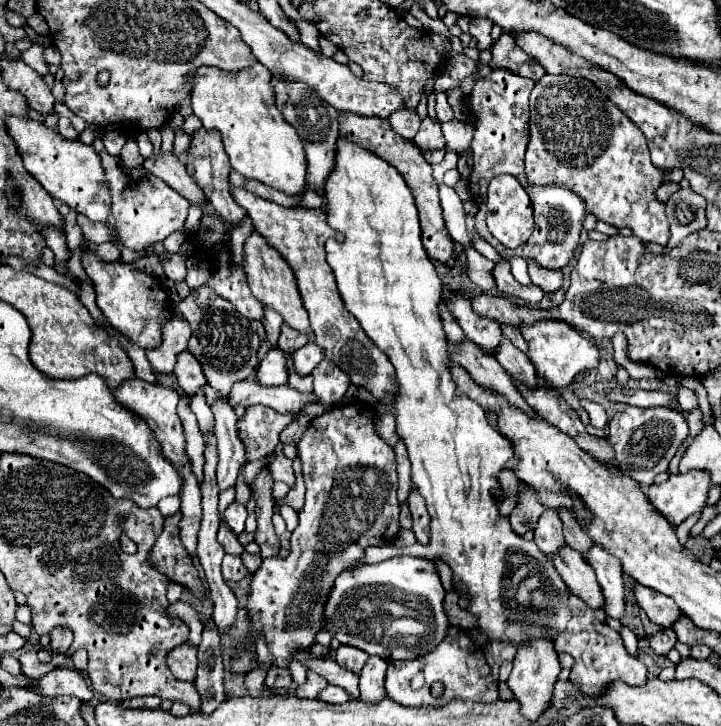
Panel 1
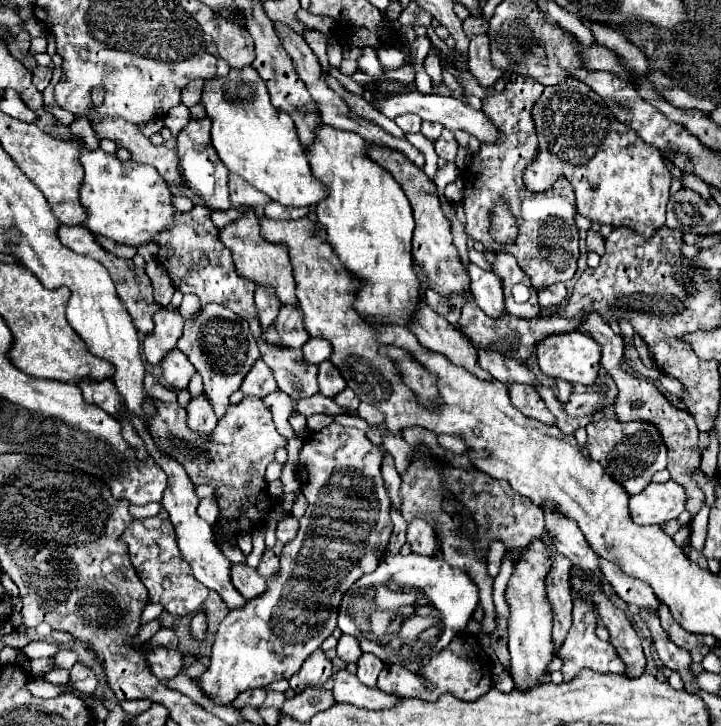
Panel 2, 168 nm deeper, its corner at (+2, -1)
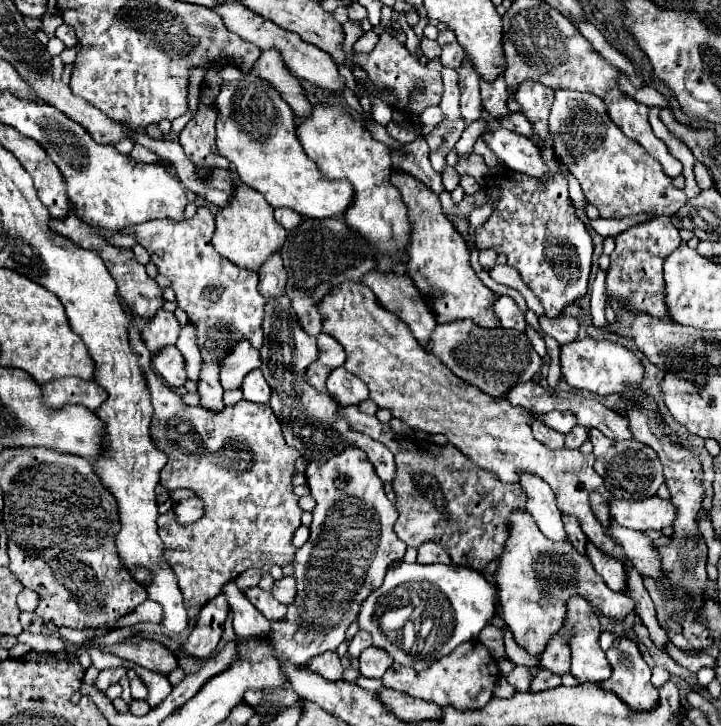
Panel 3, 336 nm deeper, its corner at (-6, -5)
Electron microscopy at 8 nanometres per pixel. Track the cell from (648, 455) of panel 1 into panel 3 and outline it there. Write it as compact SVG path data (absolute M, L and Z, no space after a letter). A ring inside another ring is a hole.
M589 432L589 440L593 444L593 456L595 456L595 472L603 478L605 488L615 498L625 500L645 500L657 494L659 486L663 484L663 468L657 460L655 452L637 442L627 440L625 444L617 444L615 440L609 440L607 436L601 436L601 432Z

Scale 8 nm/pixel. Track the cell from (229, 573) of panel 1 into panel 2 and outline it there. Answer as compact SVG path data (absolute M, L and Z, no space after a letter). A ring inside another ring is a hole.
M233 564L231 582L247 600L251 600L253 596L259 596L263 590L267 590L265 578L259 576L259 572L255 568L251 568L249 564Z

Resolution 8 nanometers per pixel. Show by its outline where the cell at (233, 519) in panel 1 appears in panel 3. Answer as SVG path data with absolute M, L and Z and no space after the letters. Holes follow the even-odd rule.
M185 498L173 504L177 524L191 524L203 516L203 506L199 498Z

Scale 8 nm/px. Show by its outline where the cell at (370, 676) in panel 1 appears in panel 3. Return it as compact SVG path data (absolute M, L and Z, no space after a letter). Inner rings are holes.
M369 646L359 656L359 670L365 678L381 678L391 664L393 664L393 658L385 650L375 646Z

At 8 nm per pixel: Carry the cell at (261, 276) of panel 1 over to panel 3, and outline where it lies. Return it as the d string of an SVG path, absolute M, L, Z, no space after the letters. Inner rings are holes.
M233 178L233 196L229 198L229 204L225 208L219 208L215 214L215 234L213 234L213 246L221 256L231 260L233 264L249 270L259 270L259 266L273 254L279 252L287 230L273 218L273 208L265 204L265 198L253 188L245 188L239 178Z

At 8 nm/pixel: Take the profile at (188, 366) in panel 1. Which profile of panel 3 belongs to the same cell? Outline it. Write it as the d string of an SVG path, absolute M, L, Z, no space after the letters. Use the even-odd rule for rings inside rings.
M175 346L163 348L161 352L153 354L153 366L157 374L171 386L171 388L181 388L187 380L185 376L185 360L181 352Z

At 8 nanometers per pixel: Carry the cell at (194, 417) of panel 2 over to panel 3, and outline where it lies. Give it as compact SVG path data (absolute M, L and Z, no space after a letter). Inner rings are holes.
M205 206L197 208L195 216L183 220L183 224L151 220L121 230L121 234L133 234L137 244L141 244L149 252L151 262L157 266L159 274L171 280L171 288L177 296L177 306L187 312L189 322L197 330L197 346L203 358L197 382L201 406L219 412L221 408L225 408L223 386L219 382L219 364L239 340L249 340L253 348L261 348L261 320L265 298L257 290L257 272L239 268L215 252L211 244L213 232L215 216Z

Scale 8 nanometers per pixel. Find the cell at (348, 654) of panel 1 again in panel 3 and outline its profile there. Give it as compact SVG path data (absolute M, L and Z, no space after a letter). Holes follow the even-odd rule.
M357 632L355 636L353 636L353 640L351 640L351 644L349 644L349 656L353 656L353 658L357 658L365 648L369 648L371 646L371 634L369 632Z

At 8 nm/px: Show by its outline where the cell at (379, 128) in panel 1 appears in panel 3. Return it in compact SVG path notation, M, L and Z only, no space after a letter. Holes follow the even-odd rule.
M405 172L391 174L391 184L401 192L409 212L411 240L407 244L407 274L425 298L427 306L433 310L437 322L445 324L453 320L473 320L483 328L497 328L499 320L493 312L493 302L497 296L471 268L469 248L453 222L445 216L437 194L429 192L429 188L425 188L417 178Z

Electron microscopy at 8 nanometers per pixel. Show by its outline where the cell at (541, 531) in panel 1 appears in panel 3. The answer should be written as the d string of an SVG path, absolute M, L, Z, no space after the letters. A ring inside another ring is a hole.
M561 630L559 636L553 636L545 646L541 654L541 668L559 676L569 672L569 648L565 648L565 630Z

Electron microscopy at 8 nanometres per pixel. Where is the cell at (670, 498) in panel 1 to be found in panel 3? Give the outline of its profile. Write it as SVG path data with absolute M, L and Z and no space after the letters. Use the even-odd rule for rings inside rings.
M653 496L649 500L617 500L613 498L609 502L609 512L613 522L617 522L623 528L631 528L631 530L663 530L667 526L673 524L673 516L677 516L671 500L661 500L659 496Z

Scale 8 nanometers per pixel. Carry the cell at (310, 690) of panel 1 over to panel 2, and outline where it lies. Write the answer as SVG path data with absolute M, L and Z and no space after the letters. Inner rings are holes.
M317 650L313 656L309 656L309 660L305 660L301 670L289 678L289 686L297 694L301 694L307 686L323 686L333 672L331 668L331 660L323 654L323 650Z

